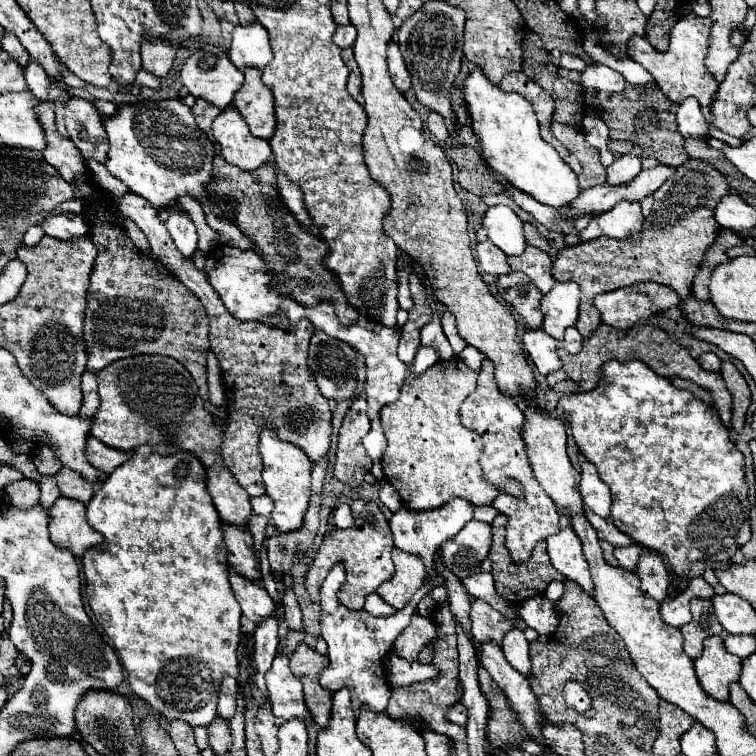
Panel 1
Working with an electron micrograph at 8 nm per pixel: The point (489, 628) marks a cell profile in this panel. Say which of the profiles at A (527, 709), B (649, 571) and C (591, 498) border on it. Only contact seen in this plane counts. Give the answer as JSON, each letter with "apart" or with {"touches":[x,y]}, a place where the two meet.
{"A":{"touches":[492,640]},"B":"apart","C":"apart"}

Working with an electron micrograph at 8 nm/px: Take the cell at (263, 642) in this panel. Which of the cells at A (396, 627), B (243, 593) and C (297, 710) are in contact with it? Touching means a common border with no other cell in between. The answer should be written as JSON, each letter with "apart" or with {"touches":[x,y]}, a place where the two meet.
{"A":"apart","B":{"touches":[266,617]},"C":{"touches":[265,680]}}

